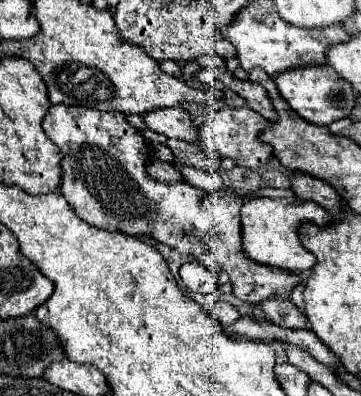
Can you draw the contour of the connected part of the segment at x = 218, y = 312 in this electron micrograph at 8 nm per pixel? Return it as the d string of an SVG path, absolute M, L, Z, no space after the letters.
M218 301L218 303L210 305L208 313L214 315L222 325L230 325L230 323L234 323L234 321L240 319L238 309L234 305L230 305L230 303L224 303L224 301Z

